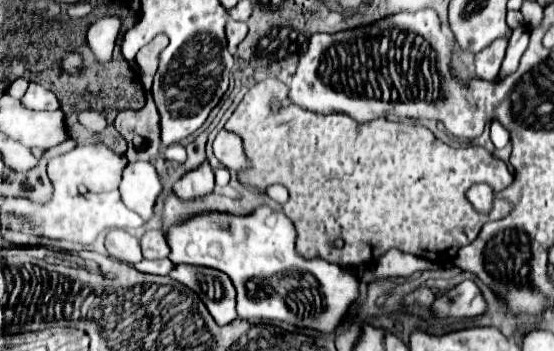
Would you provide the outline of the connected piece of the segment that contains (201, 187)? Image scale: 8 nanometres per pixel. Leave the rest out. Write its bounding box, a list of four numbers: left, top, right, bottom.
[174,162,214,200]

